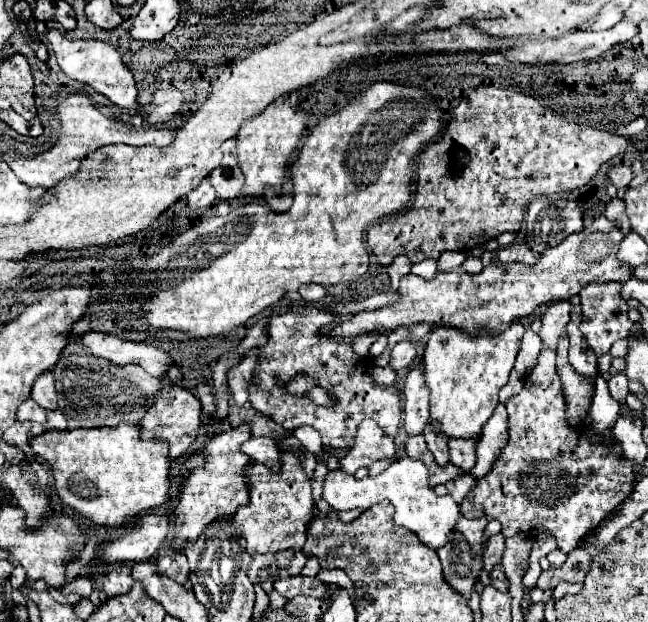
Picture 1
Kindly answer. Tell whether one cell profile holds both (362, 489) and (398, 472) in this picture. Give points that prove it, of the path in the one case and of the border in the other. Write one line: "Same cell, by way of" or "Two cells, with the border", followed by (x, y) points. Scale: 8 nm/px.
Same cell, by way of (378, 482)

